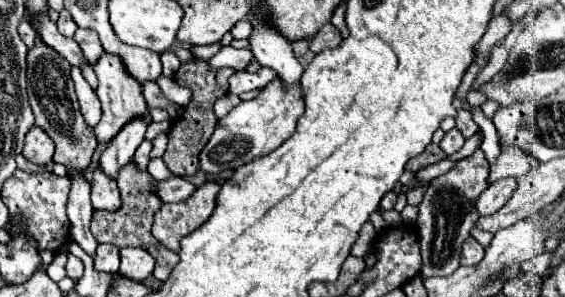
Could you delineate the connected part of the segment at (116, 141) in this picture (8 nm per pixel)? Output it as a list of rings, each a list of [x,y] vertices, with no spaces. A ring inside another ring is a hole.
[[[135,117],[127,125],[123,125],[123,129],[107,143],[105,151],[101,153],[99,165],[101,165],[101,169],[105,169],[105,173],[109,177],[115,179],[117,171],[123,165],[127,165],[127,161],[131,161],[133,153],[145,139],[145,131],[147,131],[145,117]]]

